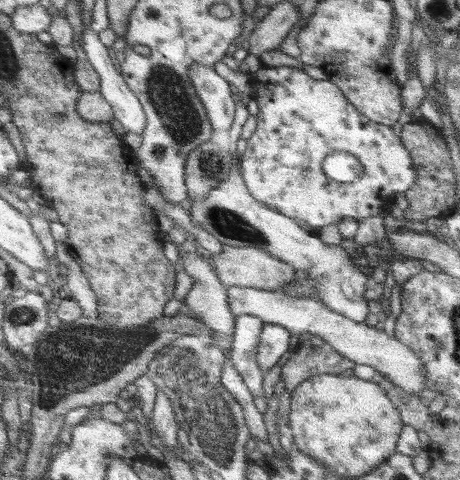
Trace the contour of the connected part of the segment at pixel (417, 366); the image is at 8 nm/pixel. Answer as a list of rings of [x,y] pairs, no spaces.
[[[226,287],[228,304],[236,318],[242,315],[257,316],[264,323],[279,324],[291,333],[300,335],[310,332],[321,336],[344,359],[348,358],[357,365],[372,366],[376,369],[377,377],[386,377],[388,381],[406,393],[419,396],[420,391],[426,389],[424,378],[424,365],[420,357],[407,345],[401,343],[396,337],[390,337],[381,330],[376,329],[374,322],[359,323],[350,320],[342,313],[331,309],[317,298],[292,297],[282,290],[262,290],[252,287]]]

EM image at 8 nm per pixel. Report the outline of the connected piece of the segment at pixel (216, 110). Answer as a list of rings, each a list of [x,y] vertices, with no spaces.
[[[194,63],[189,68],[189,79],[205,105],[214,130],[230,130],[234,120],[234,98],[230,84],[209,66]]]

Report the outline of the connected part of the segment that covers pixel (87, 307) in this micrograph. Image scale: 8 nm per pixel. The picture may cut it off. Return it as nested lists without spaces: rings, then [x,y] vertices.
[[[56,240],[56,256],[67,266],[69,270],[67,275],[68,288],[70,289],[72,299],[74,299],[82,309],[84,316],[97,316],[99,307],[96,293],[91,289],[87,276],[81,271],[80,265],[72,258],[65,243]]]

